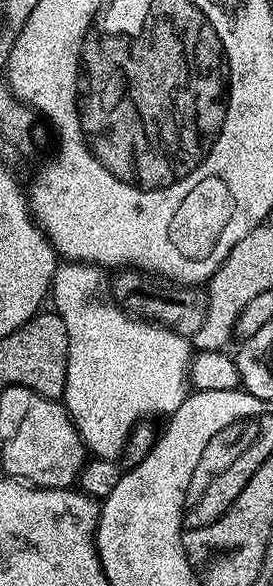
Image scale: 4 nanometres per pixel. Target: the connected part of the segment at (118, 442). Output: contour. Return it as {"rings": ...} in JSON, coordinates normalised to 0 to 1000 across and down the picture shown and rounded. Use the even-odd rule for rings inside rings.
{"rings":[[[220,447],[194,469],[179,510],[201,515],[194,529],[231,543],[253,568],[245,642],[223,686],[260,706],[322,771],[337,778],[421,787],[462,771],[465,749],[505,722],[549,717],[549,708],[619,712],[681,684],[707,592],[689,573],[652,572],[612,558],[505,543],[454,531],[403,509],[377,510],[377,495],[399,490],[399,476],[392,483],[377,469],[388,469],[381,457],[341,449]]]}

